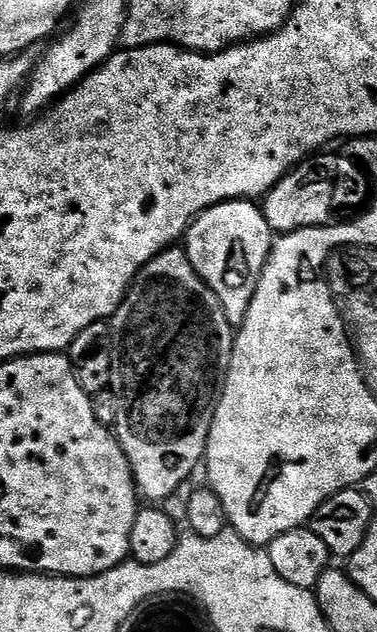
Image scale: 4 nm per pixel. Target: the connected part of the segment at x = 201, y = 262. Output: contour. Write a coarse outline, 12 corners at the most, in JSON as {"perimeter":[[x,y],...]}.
{"perimeter":[[258,202],[202,211],[185,236],[193,269],[241,324],[273,246]]}

